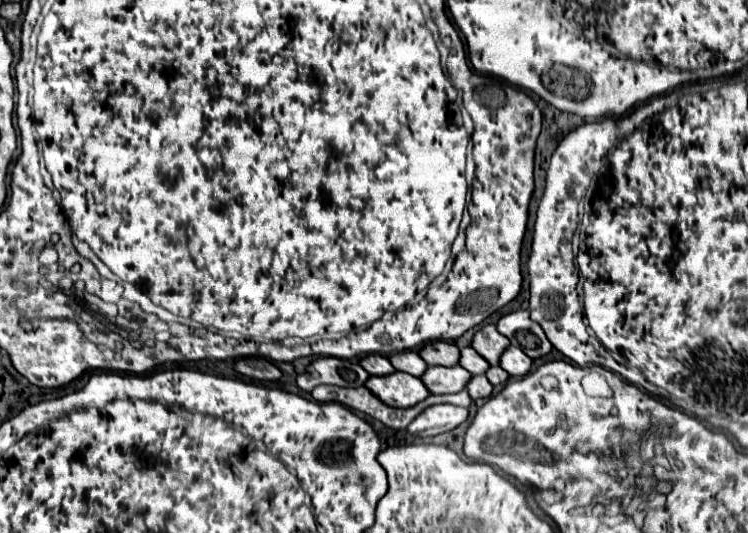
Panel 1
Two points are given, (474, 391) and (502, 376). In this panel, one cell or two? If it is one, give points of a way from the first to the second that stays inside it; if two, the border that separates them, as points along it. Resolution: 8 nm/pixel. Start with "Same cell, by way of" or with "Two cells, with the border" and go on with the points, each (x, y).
Two cells, with the border (485, 373), (485, 376), (487, 376), (489, 382), (491, 382), (491, 384), (494, 386)

